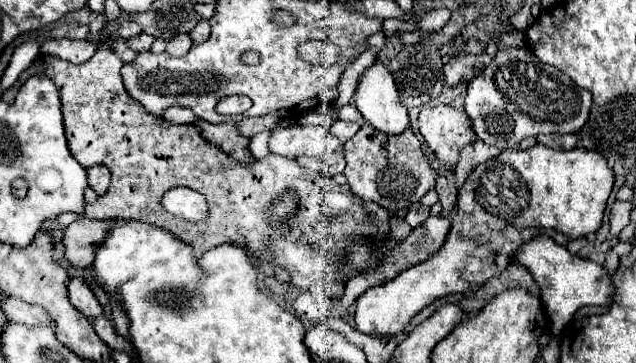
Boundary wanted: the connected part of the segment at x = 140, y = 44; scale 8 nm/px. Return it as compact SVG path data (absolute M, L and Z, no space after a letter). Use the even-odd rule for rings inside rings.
M139 33L139 35L131 37L131 39L127 39L127 45L129 45L133 51L147 51L147 49L151 47L153 41L155 41L155 39L153 39L151 35L147 35L147 33Z

